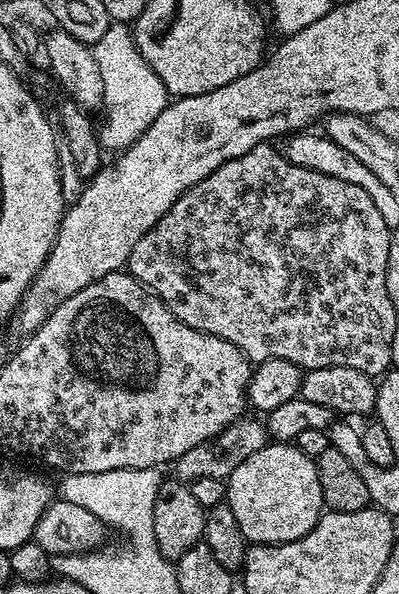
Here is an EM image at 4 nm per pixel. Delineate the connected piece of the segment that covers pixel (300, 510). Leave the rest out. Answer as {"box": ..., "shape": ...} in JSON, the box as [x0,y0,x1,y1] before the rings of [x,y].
{"box":[227,444,325,546],"shape":[[[270,444],[255,452],[255,456],[247,456],[247,460],[243,460],[243,464],[239,464],[239,468],[229,474],[227,501],[231,512],[235,512],[235,520],[239,520],[246,539],[259,546],[274,546],[307,536],[307,532],[311,532],[311,528],[315,528],[315,524],[321,519],[325,505],[316,461],[308,458],[293,444]]]}

